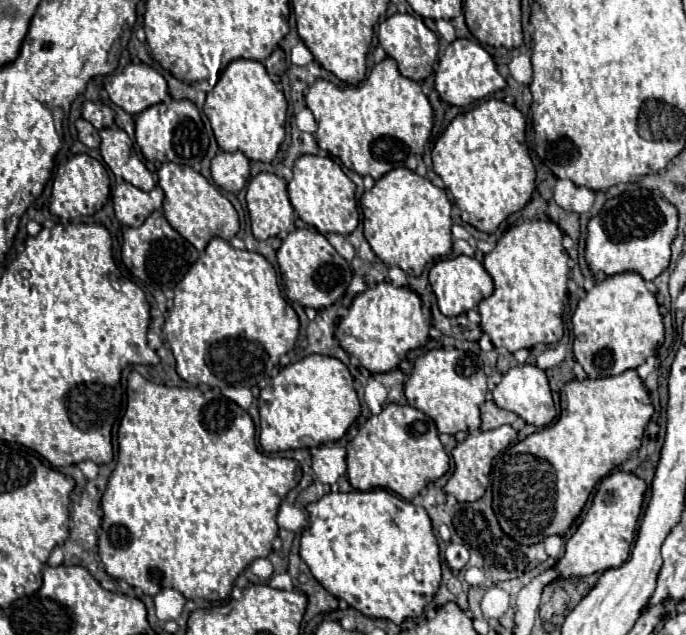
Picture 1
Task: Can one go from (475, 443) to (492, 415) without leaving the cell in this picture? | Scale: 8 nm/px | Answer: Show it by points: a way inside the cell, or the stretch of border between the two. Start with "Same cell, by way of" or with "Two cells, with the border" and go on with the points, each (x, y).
Two cells, with the border (479, 431), (495, 430), (496, 428), (499, 428), (503, 425), (511, 425)

